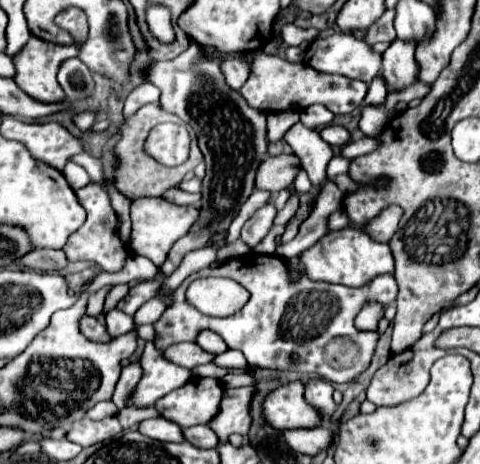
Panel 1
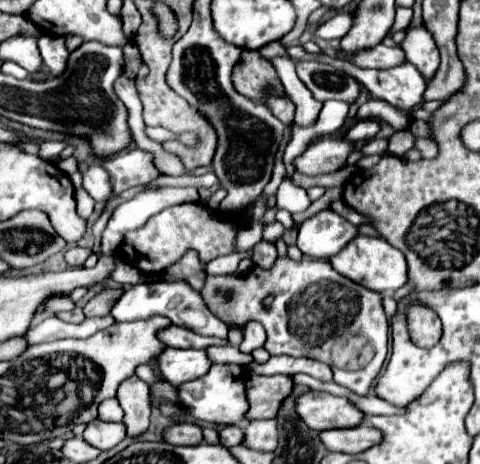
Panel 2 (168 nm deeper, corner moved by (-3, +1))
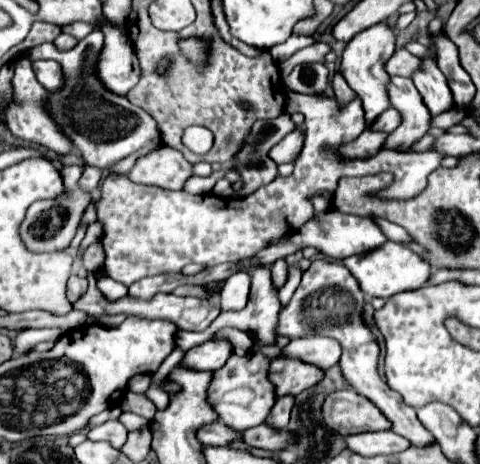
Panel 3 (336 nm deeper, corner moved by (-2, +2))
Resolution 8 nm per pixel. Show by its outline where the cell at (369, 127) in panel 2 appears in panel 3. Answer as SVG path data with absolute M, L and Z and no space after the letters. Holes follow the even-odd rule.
M388 108L388 110L384 110L372 124L370 124L370 130L374 130L374 132L392 132L396 126L400 124L400 114L396 112L396 110L392 110L392 108Z

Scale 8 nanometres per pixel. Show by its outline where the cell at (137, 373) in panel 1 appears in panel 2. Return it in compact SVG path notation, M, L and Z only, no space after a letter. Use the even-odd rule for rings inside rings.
M131 377L119 385L117 399L125 411L125 427L127 427L127 437L135 439L143 435L149 427L149 415L151 415L151 405L149 405L149 387L145 381L139 377Z

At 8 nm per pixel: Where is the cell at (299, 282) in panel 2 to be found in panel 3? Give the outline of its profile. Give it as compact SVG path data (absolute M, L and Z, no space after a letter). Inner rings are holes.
M324 258L312 260L310 268L304 270L302 282L296 288L290 304L280 308L278 324L276 324L276 336L286 336L290 340L310 336L312 332L322 336L334 336L342 346L340 356L340 370L344 380L364 398L368 398L390 422L392 432L408 438L416 446L428 446L434 442L432 434L420 424L416 418L416 410L410 406L404 406L400 394L396 394L378 374L378 358L380 358L380 346L370 332L368 324L364 322L364 294L352 278L352 274L340 264L340 262L328 262ZM340 330L340 334L338 334Z

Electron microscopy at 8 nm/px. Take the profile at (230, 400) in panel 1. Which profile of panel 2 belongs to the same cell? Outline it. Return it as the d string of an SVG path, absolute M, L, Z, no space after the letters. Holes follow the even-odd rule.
M253 375L253 379L247 381L247 395L251 405L247 411L247 421L275 417L283 399L287 399L291 391L293 391L293 377L289 375L271 375L271 377Z

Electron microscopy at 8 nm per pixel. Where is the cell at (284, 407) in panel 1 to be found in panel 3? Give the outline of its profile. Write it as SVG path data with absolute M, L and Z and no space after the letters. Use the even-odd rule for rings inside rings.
M352 388L328 394L322 404L322 414L324 424L342 436L390 430L390 422L384 418L384 414L380 414L372 402L360 398L360 394L356 394Z

